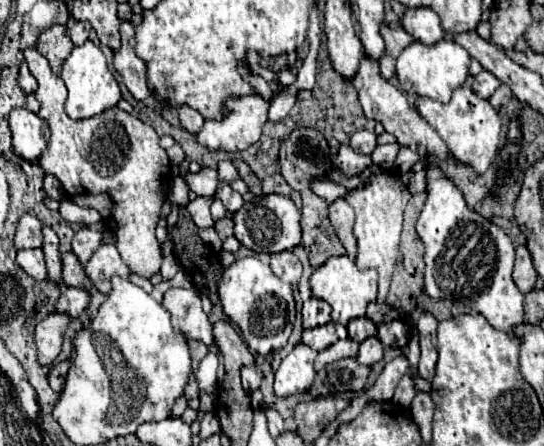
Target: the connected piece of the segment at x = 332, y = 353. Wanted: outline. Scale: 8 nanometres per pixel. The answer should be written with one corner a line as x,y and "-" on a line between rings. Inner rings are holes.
339,339
331,347
327,347
327,349
323,349
323,351
317,353
315,371
323,369
325,365
329,365
333,361
339,361
339,359
345,359
345,357
355,357
357,351
359,351
359,343
355,343
351,339

